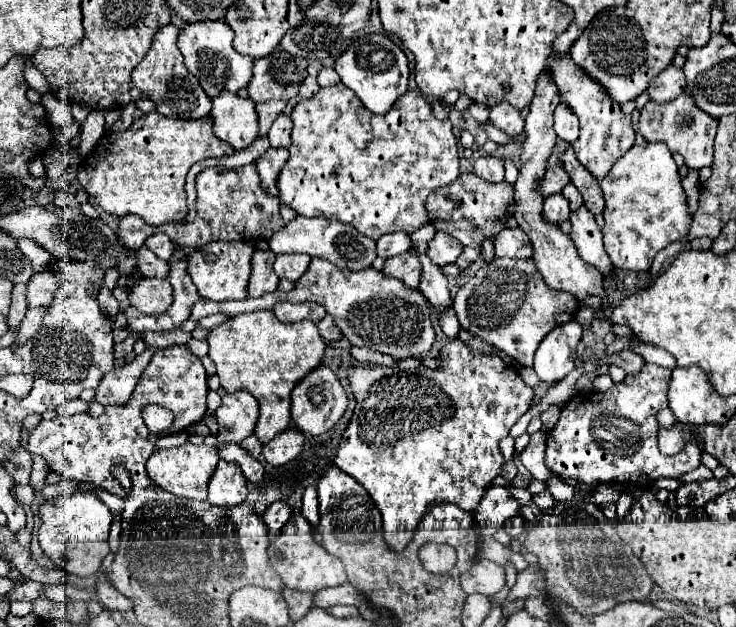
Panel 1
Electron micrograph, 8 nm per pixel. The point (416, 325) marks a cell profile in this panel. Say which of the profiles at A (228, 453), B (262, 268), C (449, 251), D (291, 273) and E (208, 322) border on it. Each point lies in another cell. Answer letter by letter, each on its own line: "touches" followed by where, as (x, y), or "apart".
A: apart
B: touches (260, 296)
C: apart
D: touches (305, 271)
E: touches (215, 313)

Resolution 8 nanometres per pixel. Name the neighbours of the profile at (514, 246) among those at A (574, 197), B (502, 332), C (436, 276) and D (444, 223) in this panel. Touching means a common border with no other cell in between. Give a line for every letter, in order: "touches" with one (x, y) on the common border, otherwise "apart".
A: apart
B: touches (513, 257)
C: apart
D: touches (499, 232)

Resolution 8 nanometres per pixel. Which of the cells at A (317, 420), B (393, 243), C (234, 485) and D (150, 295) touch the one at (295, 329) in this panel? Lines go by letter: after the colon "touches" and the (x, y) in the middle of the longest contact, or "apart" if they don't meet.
A: touches (293, 388)
B: apart
C: apart
D: apart

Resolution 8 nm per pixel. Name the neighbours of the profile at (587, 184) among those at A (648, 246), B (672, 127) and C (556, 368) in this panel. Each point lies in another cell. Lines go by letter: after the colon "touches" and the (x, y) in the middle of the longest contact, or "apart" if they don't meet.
A: touches (603, 197)
B: apart
C: apart

